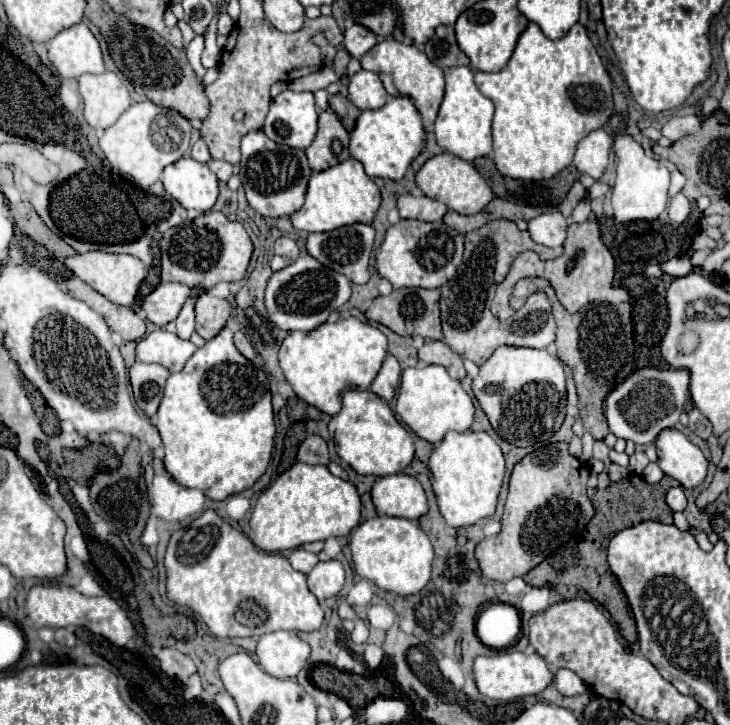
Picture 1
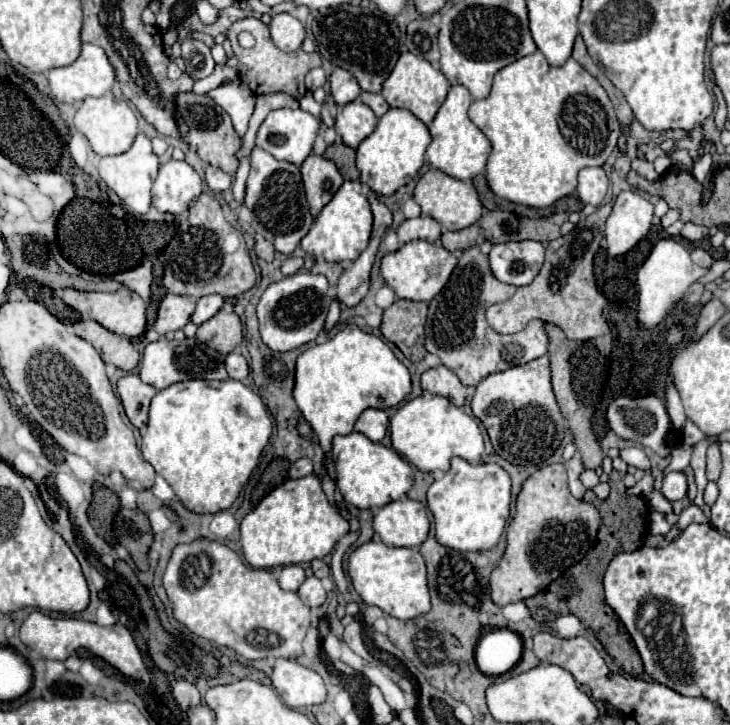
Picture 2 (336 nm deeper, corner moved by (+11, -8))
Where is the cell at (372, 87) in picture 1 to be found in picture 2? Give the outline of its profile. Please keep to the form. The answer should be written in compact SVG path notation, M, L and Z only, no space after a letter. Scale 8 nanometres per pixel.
M354 100L344 104L336 116L336 132L342 136L344 144L356 148L374 128L376 128L376 114L370 106Z

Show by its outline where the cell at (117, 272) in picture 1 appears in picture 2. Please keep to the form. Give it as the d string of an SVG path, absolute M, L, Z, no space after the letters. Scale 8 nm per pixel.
M122 286L116 292L82 292L76 288L64 288L60 290L60 294L68 306L78 310L82 316L96 320L98 324L102 324L104 328L108 328L114 334L138 338L146 330L146 302L134 290L130 292L126 286Z

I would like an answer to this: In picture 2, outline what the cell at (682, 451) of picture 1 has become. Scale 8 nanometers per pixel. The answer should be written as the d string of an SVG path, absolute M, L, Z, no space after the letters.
M670 472L670 474L666 474L664 484L662 484L662 494L668 500L680 500L680 498L684 498L686 490L688 490L688 484L686 484L686 476L682 472Z

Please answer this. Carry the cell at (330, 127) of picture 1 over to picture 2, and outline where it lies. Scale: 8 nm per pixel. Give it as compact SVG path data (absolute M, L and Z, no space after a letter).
M310 154L302 164L302 182L306 190L306 200L310 204L310 214L316 218L318 212L324 208L324 204L330 202L330 198L336 194L336 190L342 186L342 176L328 160L320 154Z

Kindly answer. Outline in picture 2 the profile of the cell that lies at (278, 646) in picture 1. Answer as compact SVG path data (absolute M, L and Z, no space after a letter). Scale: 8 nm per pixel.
M276 658L270 678L282 700L292 708L320 704L326 698L322 676L292 658Z

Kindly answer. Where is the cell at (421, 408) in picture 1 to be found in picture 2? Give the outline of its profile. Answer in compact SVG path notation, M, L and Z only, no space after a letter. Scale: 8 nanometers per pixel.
M424 392L422 396L406 400L398 406L396 414L390 420L390 436L394 450L422 472L446 472L450 468L452 456L460 456L472 464L478 464L484 452L484 438L476 418L468 416L448 398L430 392Z

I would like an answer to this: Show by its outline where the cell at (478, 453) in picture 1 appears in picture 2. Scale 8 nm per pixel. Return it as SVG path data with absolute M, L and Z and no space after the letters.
M458 456L450 460L450 470L432 482L428 488L428 508L434 514L434 526L436 526L436 540L454 550L464 550L464 552L474 552L474 550L488 550L494 548L504 524L510 516L510 476L506 470L498 464L470 464Z

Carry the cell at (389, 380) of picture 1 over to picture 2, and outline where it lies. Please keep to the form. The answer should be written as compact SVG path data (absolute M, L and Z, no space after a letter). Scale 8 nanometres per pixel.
M366 408L356 420L356 430L366 434L372 442L382 442L386 428L388 428L388 416L384 410L378 408Z

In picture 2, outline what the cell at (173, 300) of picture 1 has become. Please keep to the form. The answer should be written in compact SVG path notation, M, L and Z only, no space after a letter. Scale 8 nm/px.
M166 294L158 306L158 318L154 322L154 330L158 334L168 334L184 328L188 324L190 314L194 312L196 300L192 296L176 296Z

